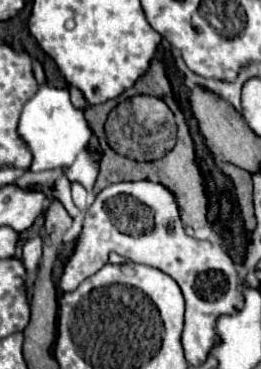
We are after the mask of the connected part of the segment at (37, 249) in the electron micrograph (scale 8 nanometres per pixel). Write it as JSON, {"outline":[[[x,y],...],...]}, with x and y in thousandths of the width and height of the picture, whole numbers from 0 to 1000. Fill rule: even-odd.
{"outline":[[[119,648],[88,669],[88,696],[103,702],[103,718],[96,718],[103,740],[142,734],[142,724],[149,724],[149,707],[157,707],[157,659],[165,659],[157,648]]]}

